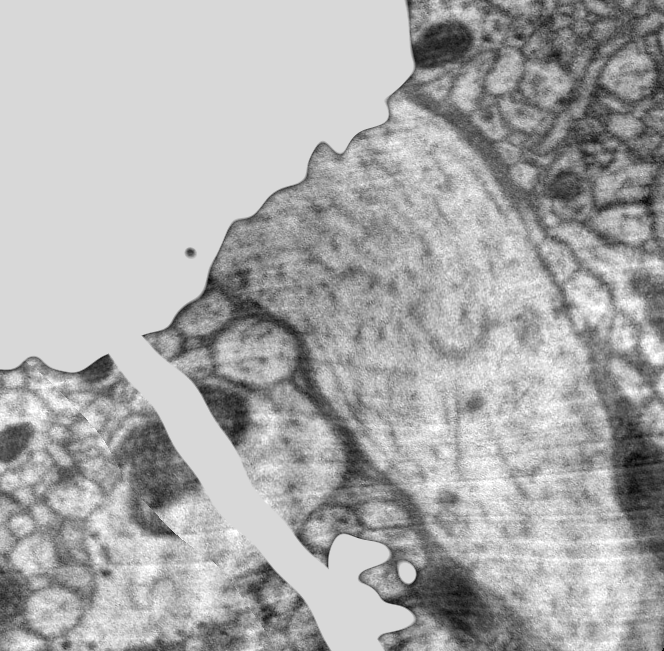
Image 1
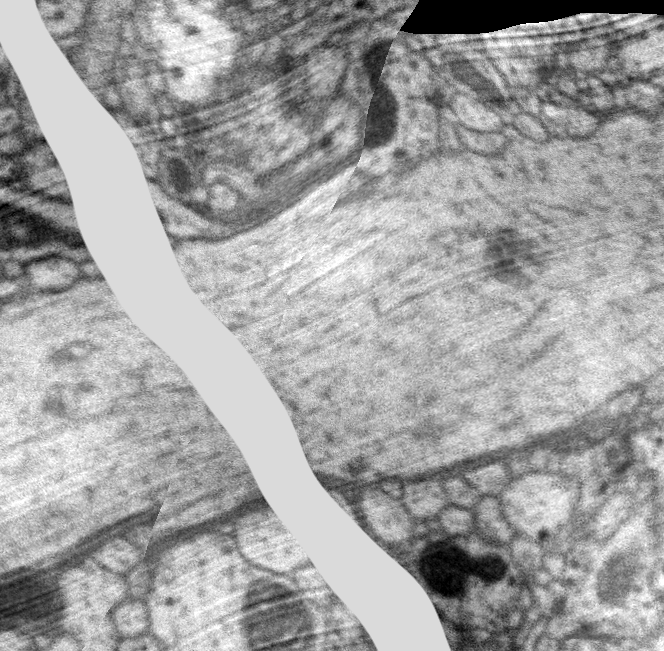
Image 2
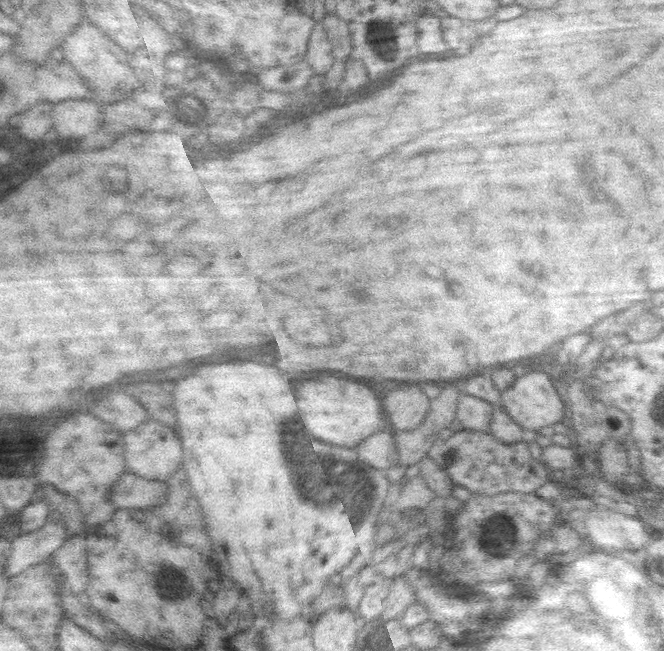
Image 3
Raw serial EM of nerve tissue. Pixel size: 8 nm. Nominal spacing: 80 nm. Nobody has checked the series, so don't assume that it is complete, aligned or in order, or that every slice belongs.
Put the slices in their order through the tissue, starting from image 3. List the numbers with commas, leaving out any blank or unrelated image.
3, 1, 2

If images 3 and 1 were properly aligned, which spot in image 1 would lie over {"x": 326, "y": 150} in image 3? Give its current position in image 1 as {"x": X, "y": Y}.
{"x": 427, "y": 148}

